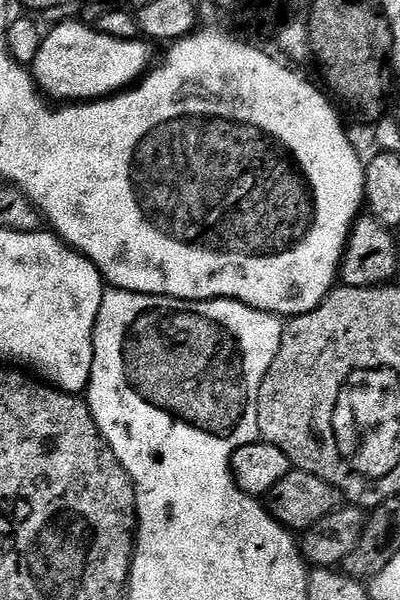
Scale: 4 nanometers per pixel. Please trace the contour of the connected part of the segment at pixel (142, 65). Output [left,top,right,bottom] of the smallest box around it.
[31,24,151,101]

